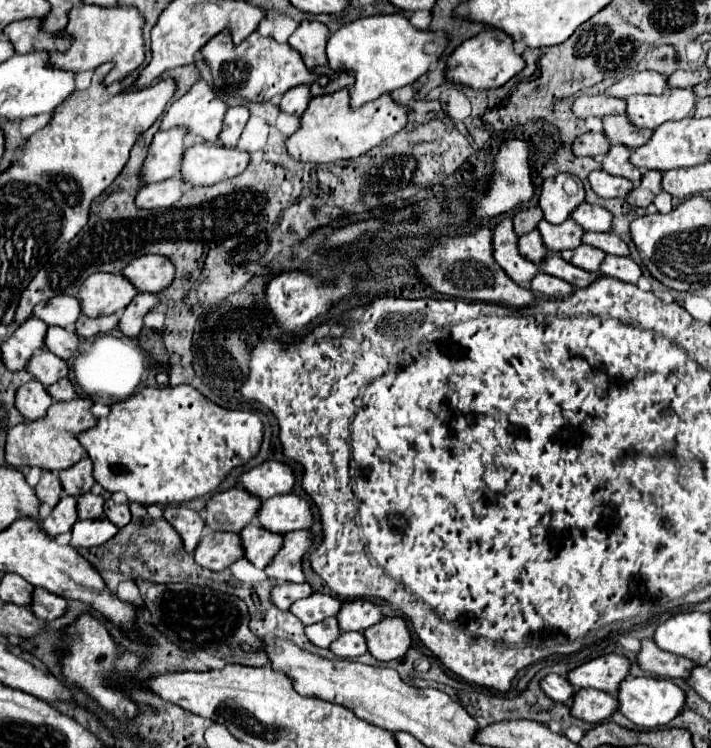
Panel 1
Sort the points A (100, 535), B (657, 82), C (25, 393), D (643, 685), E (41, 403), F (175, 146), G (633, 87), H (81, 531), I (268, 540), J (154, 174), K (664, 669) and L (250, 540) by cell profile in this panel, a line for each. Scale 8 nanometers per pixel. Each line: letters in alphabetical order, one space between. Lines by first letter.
A H
B G
C E
D
F J
I L
K

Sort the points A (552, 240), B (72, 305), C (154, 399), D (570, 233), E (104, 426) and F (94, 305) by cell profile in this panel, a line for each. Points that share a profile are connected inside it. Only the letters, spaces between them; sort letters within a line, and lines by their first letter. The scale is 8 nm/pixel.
A D
B
C E
F

